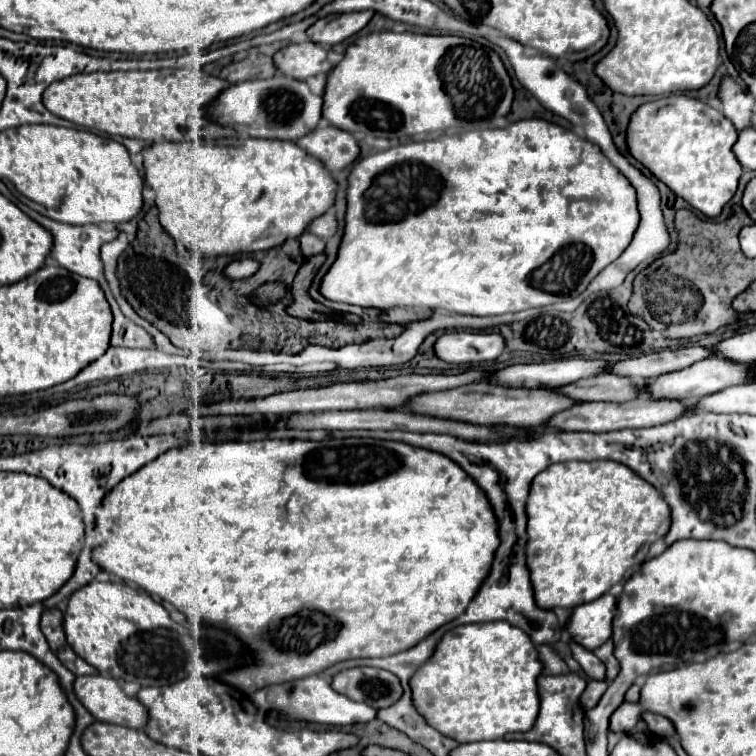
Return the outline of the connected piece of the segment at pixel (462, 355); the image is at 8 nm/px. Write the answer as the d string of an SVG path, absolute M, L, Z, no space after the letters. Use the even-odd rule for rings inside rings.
M445 333L435 345L435 355L447 363L481 363L497 359L505 349L505 339L495 333Z

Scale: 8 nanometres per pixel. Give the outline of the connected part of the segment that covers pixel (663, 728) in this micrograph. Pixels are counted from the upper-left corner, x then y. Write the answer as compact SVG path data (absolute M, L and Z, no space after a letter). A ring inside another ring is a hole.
M641 713L641 719L647 723L649 731L655 733L655 735L671 735L675 729L673 729L673 723L669 719L665 719L663 715L657 715L657 713Z

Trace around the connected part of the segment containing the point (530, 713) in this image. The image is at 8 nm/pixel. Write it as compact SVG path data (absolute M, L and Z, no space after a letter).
M505 621L489 625L459 625L441 637L433 655L413 673L409 685L417 713L421 713L433 729L457 743L491 741L501 739L505 733L529 731L533 727L539 713L537 677L541 675L541 669L543 665L537 657L537 649L521 629L505 625Z

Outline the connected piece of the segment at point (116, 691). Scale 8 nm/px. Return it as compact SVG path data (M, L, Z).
M109 675L77 677L73 691L83 707L103 723L123 725L131 729L143 729L145 709L133 697L125 695L117 681Z

